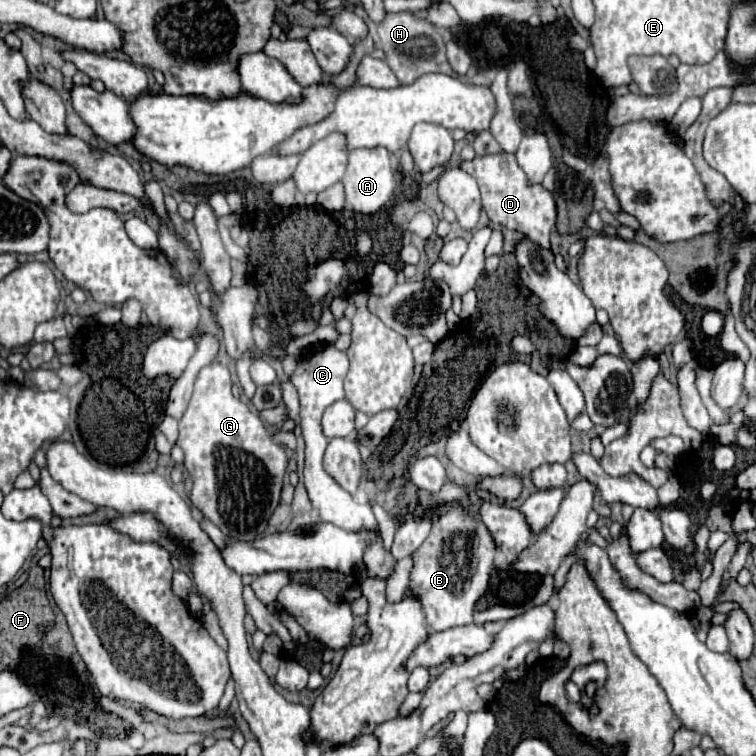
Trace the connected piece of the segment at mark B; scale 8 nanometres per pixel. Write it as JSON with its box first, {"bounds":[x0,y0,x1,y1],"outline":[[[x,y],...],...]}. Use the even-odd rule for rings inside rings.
{"bounds":[409,505,497,631],"outline":[[[455,505],[433,523],[427,541],[413,551],[409,581],[409,589],[421,597],[431,631],[473,623],[473,607],[489,587],[495,553],[497,545],[483,525],[481,515],[471,505]]]}

